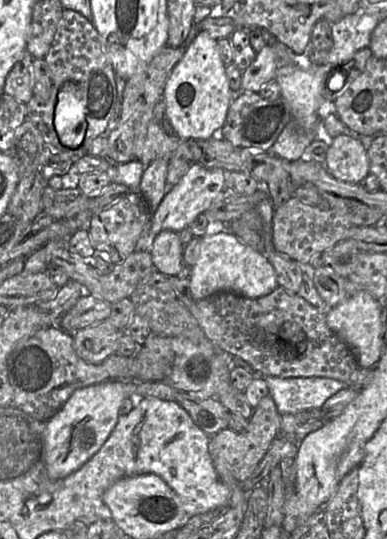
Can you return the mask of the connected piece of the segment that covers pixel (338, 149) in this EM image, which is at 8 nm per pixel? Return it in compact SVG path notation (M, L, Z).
M338 135L329 145L325 166L339 180L360 183L370 172L368 151L359 139Z

